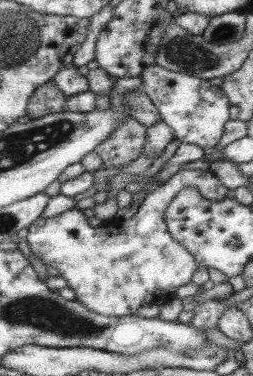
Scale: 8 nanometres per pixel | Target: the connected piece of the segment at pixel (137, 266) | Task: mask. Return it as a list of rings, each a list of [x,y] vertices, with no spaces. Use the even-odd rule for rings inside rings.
[[[210,168],[206,171],[178,169],[175,174],[145,194],[135,215],[122,223],[115,221],[98,227],[88,225],[82,211],[74,208],[75,200],[72,197],[58,193],[56,196],[49,197],[42,216],[27,226],[26,242],[30,252],[37,256],[48,270],[64,278],[67,286],[73,290],[75,299],[81,302],[84,308],[104,316],[136,315],[136,310],[143,303],[153,302],[156,296],[170,296],[178,286],[191,282],[191,276],[197,269],[192,255],[170,236],[163,219],[164,211],[173,200],[173,196],[187,186],[193,186],[206,200],[210,201],[224,200],[229,190],[220,184]]]

